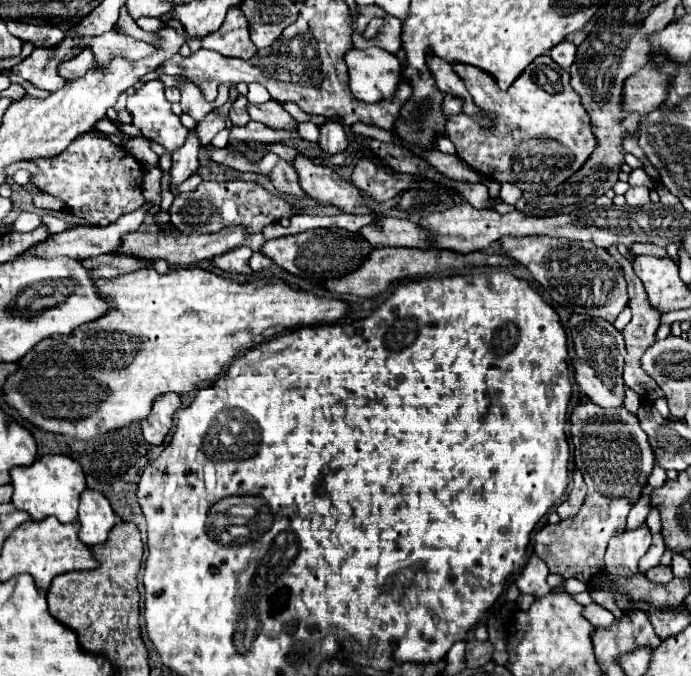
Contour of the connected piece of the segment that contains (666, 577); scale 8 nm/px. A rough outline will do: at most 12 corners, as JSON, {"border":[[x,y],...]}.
{"border":[[655,566],[645,574],[651,582],[667,584],[673,578],[671,568]]}

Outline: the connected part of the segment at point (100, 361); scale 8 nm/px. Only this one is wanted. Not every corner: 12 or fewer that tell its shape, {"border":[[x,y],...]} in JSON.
{"border":[[199,268],[95,280],[1,398],[91,440],[347,304]]}

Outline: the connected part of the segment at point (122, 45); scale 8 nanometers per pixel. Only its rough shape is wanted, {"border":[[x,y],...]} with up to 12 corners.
{"border":[[115,30],[81,38],[101,66],[111,56],[129,60],[153,54],[147,42]]}

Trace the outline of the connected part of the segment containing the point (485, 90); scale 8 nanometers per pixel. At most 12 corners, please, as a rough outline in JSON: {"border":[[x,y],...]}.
{"border":[[545,54],[505,92],[453,64],[495,130],[449,118],[457,156],[521,192],[595,150],[569,74]]}

